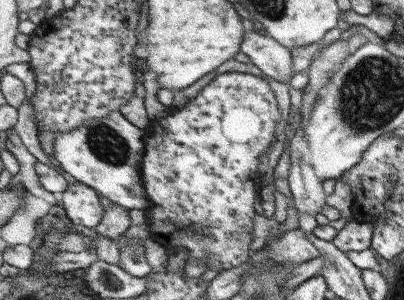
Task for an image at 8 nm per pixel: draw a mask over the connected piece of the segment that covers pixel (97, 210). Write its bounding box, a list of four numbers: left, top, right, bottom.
[63,183,107,230]

